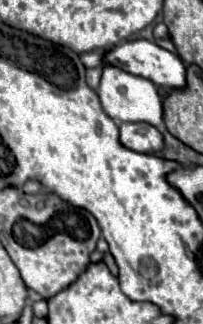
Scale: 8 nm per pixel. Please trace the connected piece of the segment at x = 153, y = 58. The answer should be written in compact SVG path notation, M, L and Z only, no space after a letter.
M146 39L124 41L108 49L102 63L150 79L158 87L180 89L186 83L186 67L180 57Z

